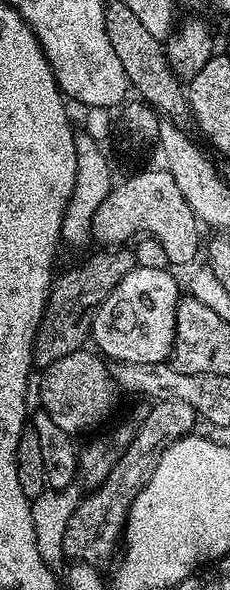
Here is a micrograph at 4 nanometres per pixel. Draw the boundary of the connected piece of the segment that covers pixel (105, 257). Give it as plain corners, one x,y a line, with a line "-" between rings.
105,247
85,261
85,265
77,265
66,273
58,272
53,278
53,288
49,291
49,302
45,305
45,314
41,326
37,328
37,342
33,345
34,366
50,367
56,360
63,359
71,352
79,352
86,348
93,331
93,316
99,306
105,302
107,295
115,291
123,275
127,275
135,267
135,253
129,247

